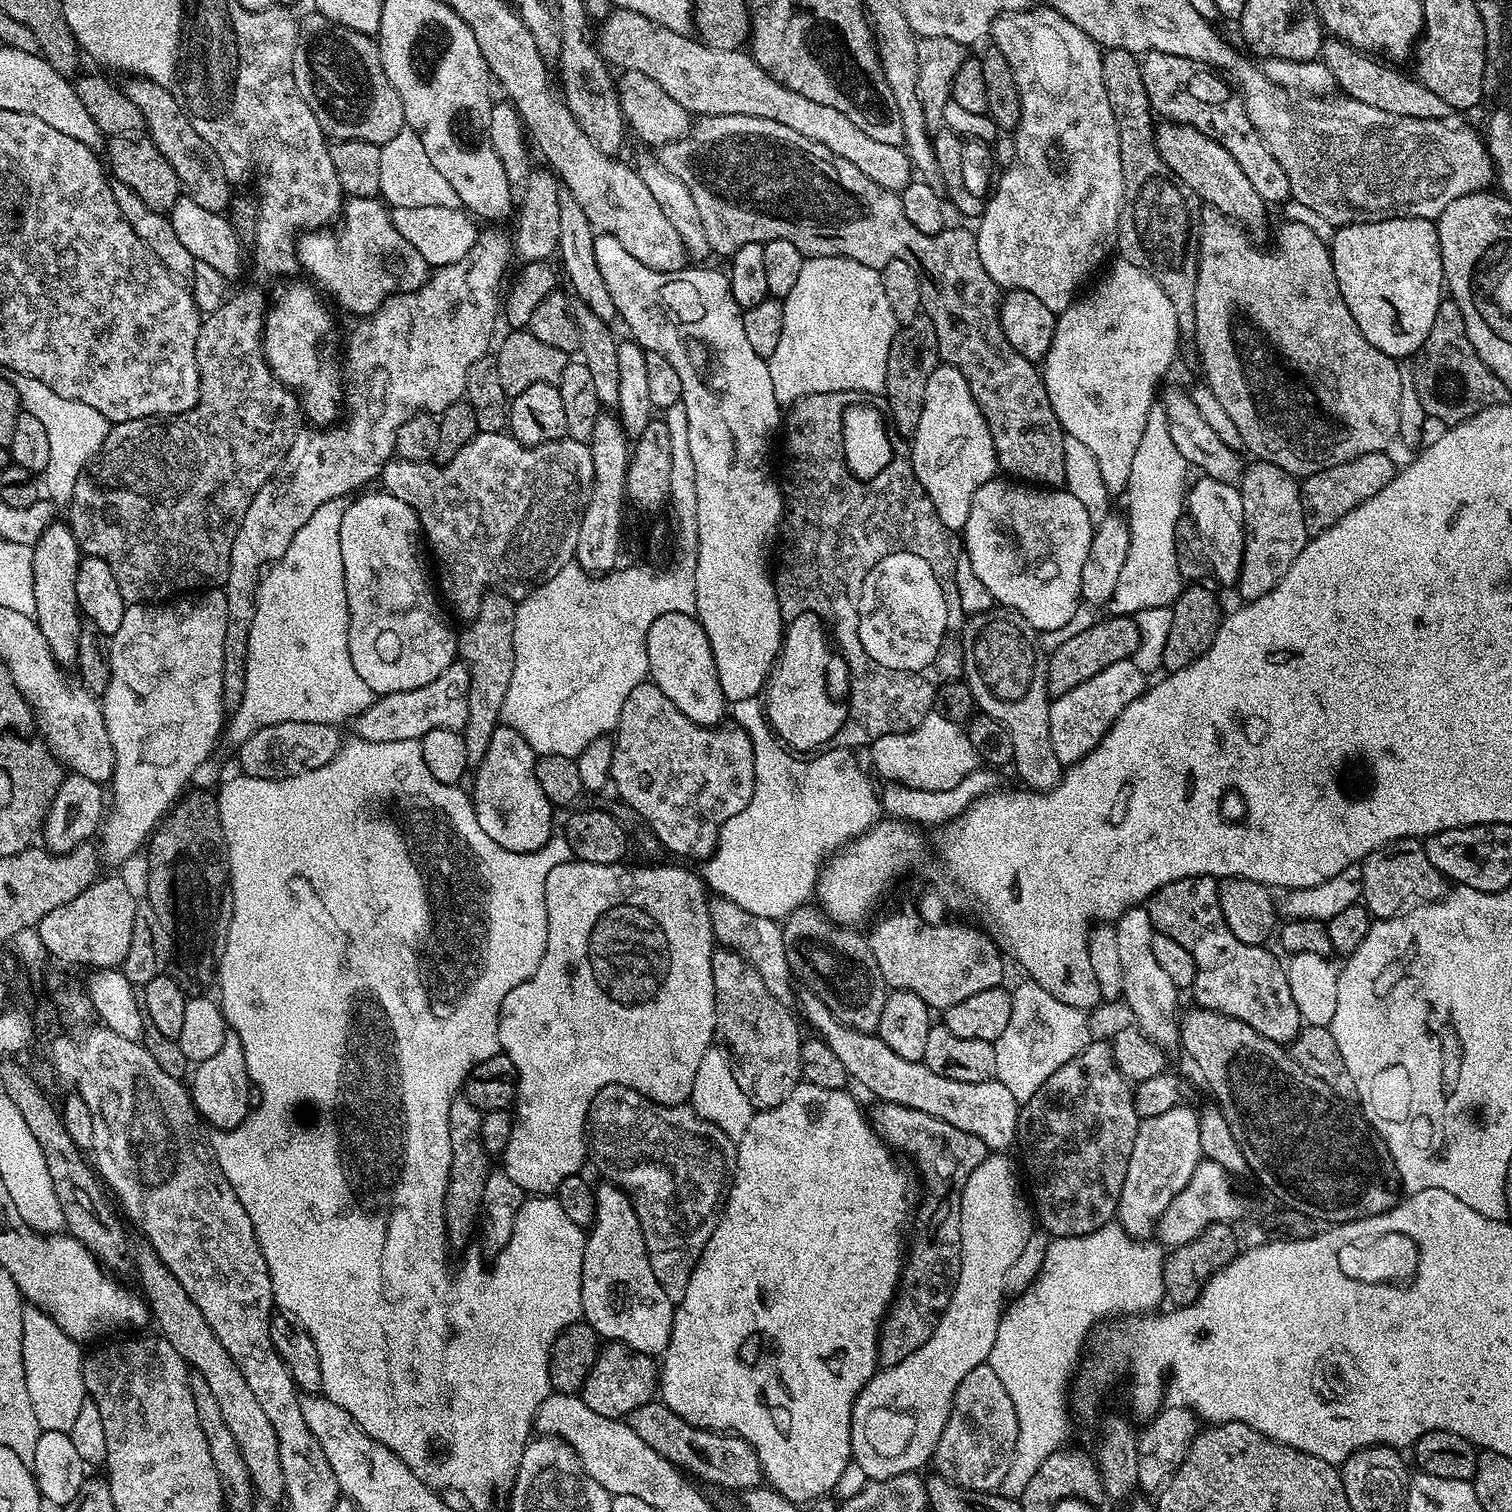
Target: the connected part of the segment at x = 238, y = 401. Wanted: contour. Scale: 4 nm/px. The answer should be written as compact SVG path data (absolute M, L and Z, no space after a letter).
M248 288L245 292L229 295L223 306L207 313L200 321L198 342L196 343L196 365L200 375L200 402L188 412L171 418L149 418L146 420L127 420L121 424L112 424L104 445L96 453L87 469L80 473L74 486L72 502L67 509L67 523L70 525L76 545L84 556L97 556L110 566L114 578L118 582L118 590L122 590L125 605L150 604L164 602L177 594L192 594L197 590L216 590L228 581L228 572L232 563L234 538L238 534L238 526L242 526L242 518L246 518L246 510L250 502L262 490L264 483L275 474L279 464L290 450L294 438L302 422L302 404L297 393L285 388L272 371L268 369L268 361L264 358L262 341L264 338L264 317L266 303L264 296L256 288Z

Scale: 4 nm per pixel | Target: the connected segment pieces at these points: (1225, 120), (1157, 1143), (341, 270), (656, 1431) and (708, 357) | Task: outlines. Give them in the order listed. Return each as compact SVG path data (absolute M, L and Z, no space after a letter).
M1145 52L1139 63L1148 102L1155 115L1157 112L1165 121L1190 126L1230 150L1230 158L1234 158L1234 162L1242 166L1246 178L1250 178L1250 183L1254 190L1258 190L1265 205L1280 206L1291 197L1290 178L1286 178L1286 170L1282 170L1278 158L1270 154L1266 142L1260 137L1258 130L1254 130L1243 100L1228 100L1230 85L1223 76L1202 62L1194 62L1178 54Z
M1173 1106L1157 1116L1145 1116L1141 1119L1140 1129L1134 1138L1134 1154L1130 1154L1130 1166L1120 1195L1120 1205L1116 1208L1118 1223L1134 1240L1144 1242L1155 1233L1156 1223L1162 1218L1166 1206L1190 1182L1194 1170L1200 1164L1200 1117L1188 1108Z
M357 196L345 199L342 205L342 215L339 217L338 225L340 229L337 232L328 232L332 230L310 230L307 231L298 242L298 260L301 265L304 264L309 270L316 276L315 283L319 285L321 289L325 288L342 307L348 312L353 312L356 318L363 318L365 316L371 316L372 313L384 305L391 296L395 296L397 292L413 292L418 290L426 281L428 281L430 275L430 265L426 262L426 258L422 258L422 254L418 254L418 250L414 250L414 246L410 246L410 242L406 242L406 238L402 238L402 234L398 234L398 230L394 226L392 221L391 211L379 199L376 198L358 198Z
M662 1402L638 1406L638 1410L634 1410L626 1422L632 1427L634 1434L638 1434L642 1442L646 1442L646 1446L662 1454L662 1458L666 1458L697 1481L705 1480L708 1484L717 1484L720 1488L729 1488L732 1492L743 1494L752 1488L761 1487L765 1479L758 1454L747 1440L735 1434L713 1432L710 1428L694 1426L674 1414L674 1410L670 1410Z
M613 236L596 238L593 254L604 283L603 291L608 292L613 306L620 311L625 326L641 344L637 345L641 349L662 354L662 358L666 358L666 362L670 362L670 366L674 366L674 370L680 373L700 372L702 378L716 378L716 372L724 368L724 360L720 360L720 352L716 352L716 344L712 344L712 340L684 332L684 324L688 324L688 296L668 288L668 280L676 280L674 273L642 266L638 258L626 254L626 246L622 246L622 242Z

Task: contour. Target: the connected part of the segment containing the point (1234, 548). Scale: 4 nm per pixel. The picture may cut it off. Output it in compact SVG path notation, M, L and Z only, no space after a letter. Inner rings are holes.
M1201 475L1196 485L1186 492L1186 512L1198 526L1198 534L1208 547L1208 557L1212 563L1212 576L1222 583L1235 585L1240 576L1240 567L1244 557L1244 511L1239 487L1235 484L1211 480L1209 476Z

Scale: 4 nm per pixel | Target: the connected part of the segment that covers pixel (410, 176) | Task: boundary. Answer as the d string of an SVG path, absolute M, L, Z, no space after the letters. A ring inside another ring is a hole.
M405 126L401 132L394 134L390 142L382 145L380 150L380 196L392 208L413 208L414 206L442 206L459 209L461 207L458 194L454 194L454 186L438 174L434 162L430 162L430 154L426 154L426 146L422 146L422 138L418 138L415 130Z

